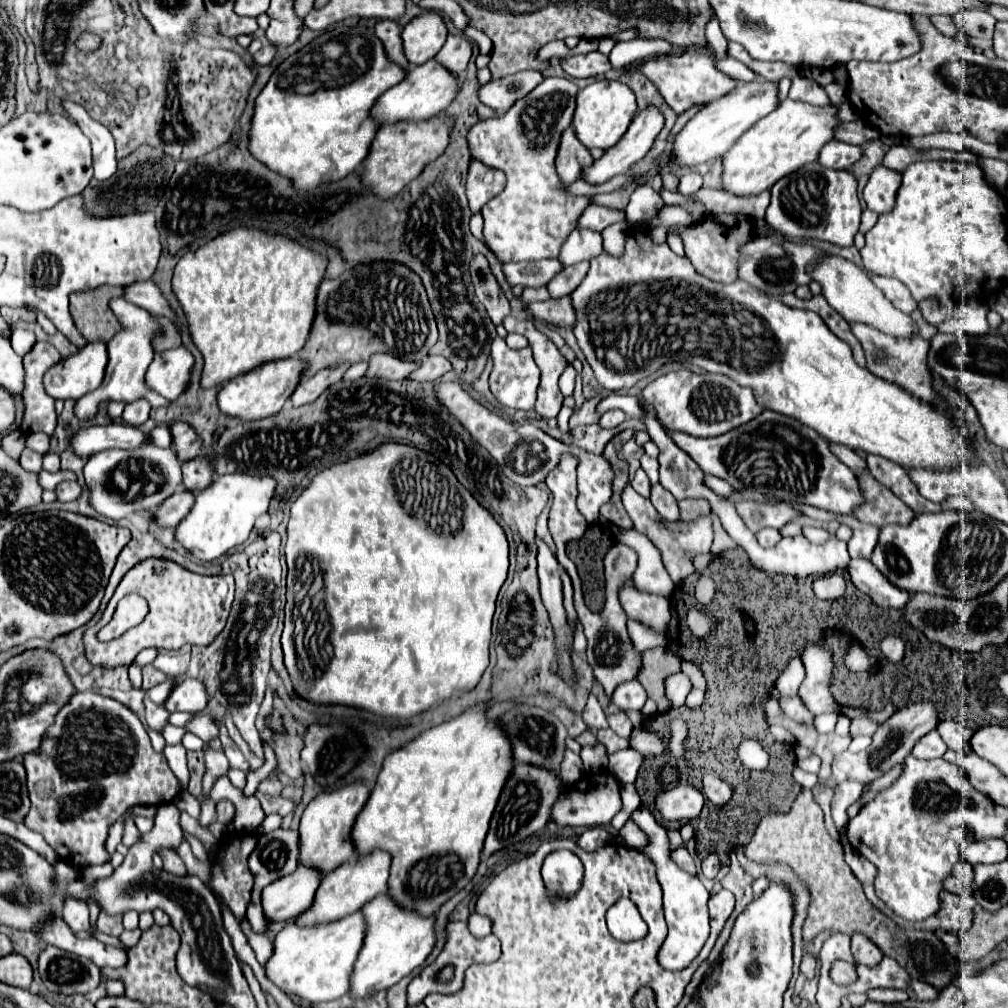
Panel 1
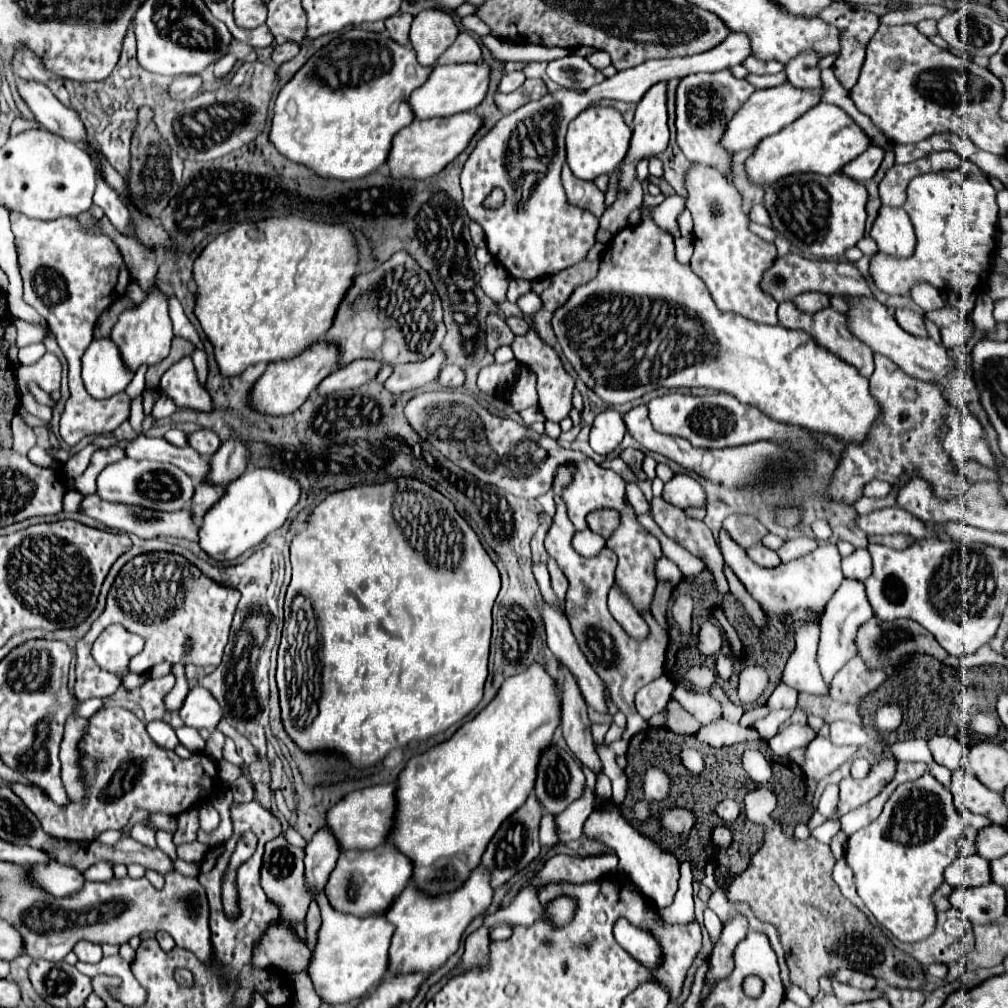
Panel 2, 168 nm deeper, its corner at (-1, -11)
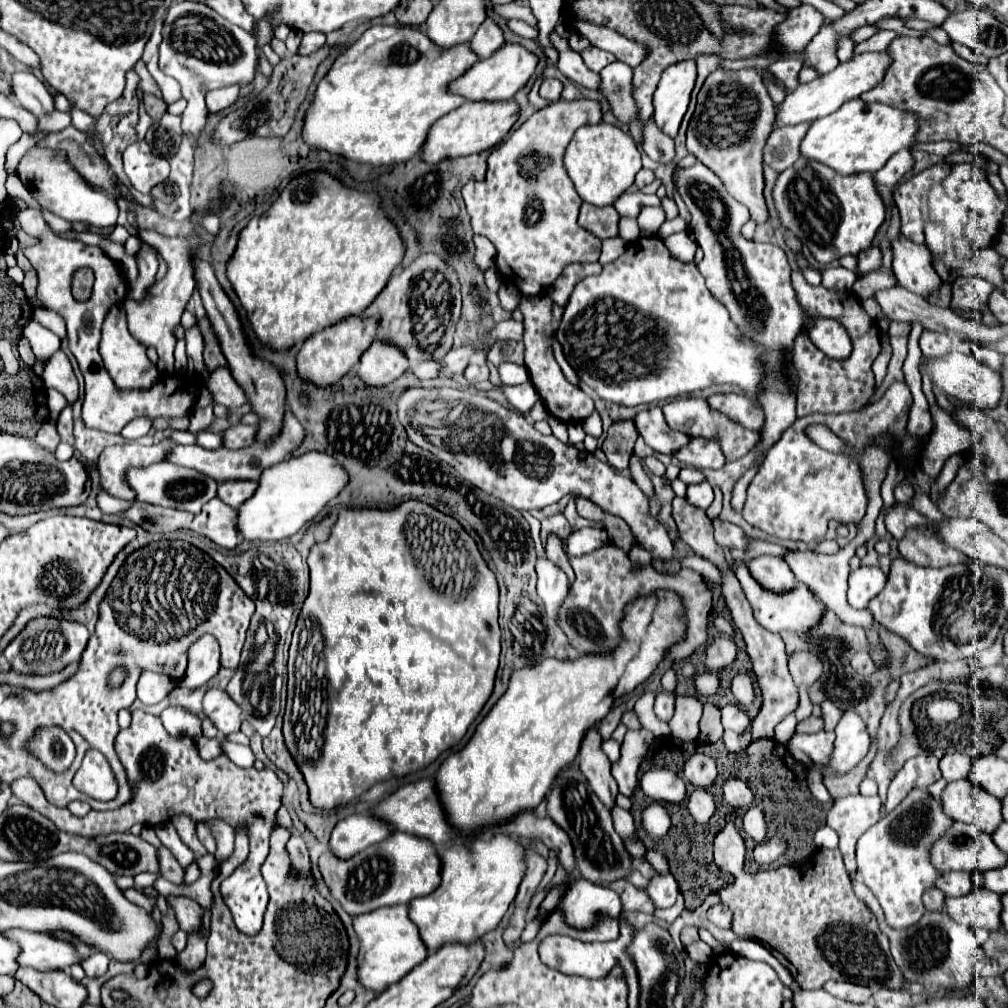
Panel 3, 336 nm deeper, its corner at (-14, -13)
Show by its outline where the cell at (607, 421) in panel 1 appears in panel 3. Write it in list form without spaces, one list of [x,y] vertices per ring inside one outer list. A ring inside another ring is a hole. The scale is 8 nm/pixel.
[[[619,420],[609,428],[607,438],[603,442],[603,452],[613,468],[625,470],[629,466],[629,458],[637,436],[639,434],[633,420]]]

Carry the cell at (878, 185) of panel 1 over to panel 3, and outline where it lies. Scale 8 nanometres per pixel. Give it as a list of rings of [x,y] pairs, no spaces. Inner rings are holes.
[[[903,236],[893,242],[893,272],[901,288],[923,298],[929,298],[941,288],[941,278],[931,266],[931,252]]]

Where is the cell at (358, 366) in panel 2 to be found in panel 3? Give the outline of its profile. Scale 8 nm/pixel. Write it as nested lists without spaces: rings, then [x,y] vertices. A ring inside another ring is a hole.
[[[379,338],[373,340],[371,348],[367,348],[361,358],[369,358],[369,364],[359,364],[357,374],[371,386],[389,384],[409,368],[409,360],[403,350]]]

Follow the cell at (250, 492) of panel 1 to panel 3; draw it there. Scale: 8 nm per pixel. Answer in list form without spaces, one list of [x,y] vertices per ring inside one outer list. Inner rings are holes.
[[[307,452],[263,470],[259,488],[239,508],[239,536],[243,540],[285,540],[297,534],[347,486],[347,472],[325,452]]]

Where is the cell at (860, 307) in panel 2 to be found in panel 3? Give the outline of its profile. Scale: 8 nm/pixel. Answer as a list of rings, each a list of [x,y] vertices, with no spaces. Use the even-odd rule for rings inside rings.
[[[951,352],[951,354],[947,354],[945,358],[935,358],[933,362],[931,362],[931,360],[925,360],[925,364],[927,364],[927,370],[929,370],[931,380],[933,380],[933,382],[935,382],[947,396],[953,396],[953,398],[957,398],[957,400],[961,400],[961,402],[969,402],[969,404],[973,404],[973,406],[979,408],[979,410],[997,408],[997,404],[999,404],[999,400],[1001,400],[1001,392],[1003,392],[1001,376],[995,374],[989,366],[977,362],[973,356],[959,354],[959,352]]]

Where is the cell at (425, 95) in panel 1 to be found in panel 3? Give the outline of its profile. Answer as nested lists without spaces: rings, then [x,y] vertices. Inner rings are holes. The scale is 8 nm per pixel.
[[[505,44],[495,54],[491,54],[487,60],[479,60],[471,70],[467,70],[467,74],[451,82],[451,90],[459,96],[465,96],[467,100],[489,100],[489,102],[511,100],[529,82],[529,78],[535,72],[537,62],[539,58],[525,46]]]

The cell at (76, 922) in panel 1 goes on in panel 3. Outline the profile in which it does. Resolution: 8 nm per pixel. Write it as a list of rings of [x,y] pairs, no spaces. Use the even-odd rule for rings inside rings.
[[[91,954],[87,960],[83,960],[83,970],[85,970],[85,976],[89,978],[99,978],[103,974],[107,974],[107,966],[109,966],[109,958],[105,954]]]

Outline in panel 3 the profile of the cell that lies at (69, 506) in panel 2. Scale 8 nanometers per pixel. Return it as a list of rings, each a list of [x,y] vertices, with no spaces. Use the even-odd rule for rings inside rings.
[[[101,492],[101,494],[97,496],[97,504],[99,504],[99,508],[101,508],[103,512],[107,512],[107,514],[117,514],[119,510],[125,510],[127,506],[131,506],[131,502],[119,500],[119,498],[111,498],[107,492]]]

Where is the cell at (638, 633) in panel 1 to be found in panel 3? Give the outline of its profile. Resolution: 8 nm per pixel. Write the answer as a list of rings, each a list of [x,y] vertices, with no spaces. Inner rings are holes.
[[[635,545],[629,552],[629,557],[634,566],[651,564],[651,554],[640,545]]]

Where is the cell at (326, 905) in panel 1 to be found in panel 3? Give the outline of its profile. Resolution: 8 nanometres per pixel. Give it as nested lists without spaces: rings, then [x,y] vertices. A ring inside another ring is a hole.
[[[395,832],[387,840],[373,844],[347,860],[325,850],[319,858],[319,870],[333,898],[339,900],[351,916],[373,912],[381,906],[409,904],[413,898],[431,894],[441,884],[441,860],[433,842],[407,832]]]

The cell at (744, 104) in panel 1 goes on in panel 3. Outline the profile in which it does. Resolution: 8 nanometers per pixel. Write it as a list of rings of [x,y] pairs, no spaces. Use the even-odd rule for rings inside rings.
[[[887,52],[853,54],[851,60],[839,62],[839,66],[835,70],[819,76],[817,80],[813,80],[809,84],[801,84],[795,92],[789,92],[785,96],[785,102],[777,110],[775,128],[787,126],[787,124],[799,124],[805,120],[817,120],[817,118],[823,118],[823,116],[835,112],[843,102],[859,98],[863,92],[875,88],[883,80],[889,66],[891,66],[891,56]]]

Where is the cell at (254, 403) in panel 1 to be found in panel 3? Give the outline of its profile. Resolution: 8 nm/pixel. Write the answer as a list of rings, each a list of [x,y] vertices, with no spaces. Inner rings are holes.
[[[347,316],[345,320],[339,320],[333,326],[327,326],[325,330],[311,334],[297,352],[297,368],[301,378],[311,380],[319,386],[331,384],[345,376],[349,370],[353,370],[361,358],[361,354],[371,346],[371,342],[377,336],[377,324],[379,318],[363,318],[363,316]]]

